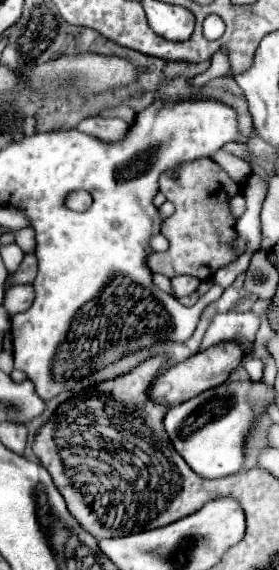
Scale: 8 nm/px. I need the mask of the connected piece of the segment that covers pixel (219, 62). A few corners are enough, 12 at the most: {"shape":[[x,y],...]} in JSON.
{"shape":[[214,53],[210,67],[194,79],[204,85],[230,73],[228,53]]}

